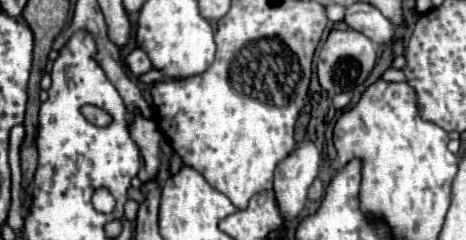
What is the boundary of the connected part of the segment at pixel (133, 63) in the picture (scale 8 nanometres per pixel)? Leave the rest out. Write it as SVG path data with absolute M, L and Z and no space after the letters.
M136 48L132 54L128 54L126 66L130 68L130 72L134 76L142 76L142 74L146 74L146 72L150 72L154 68L150 58L148 58L148 54L144 50L140 50L140 48Z

